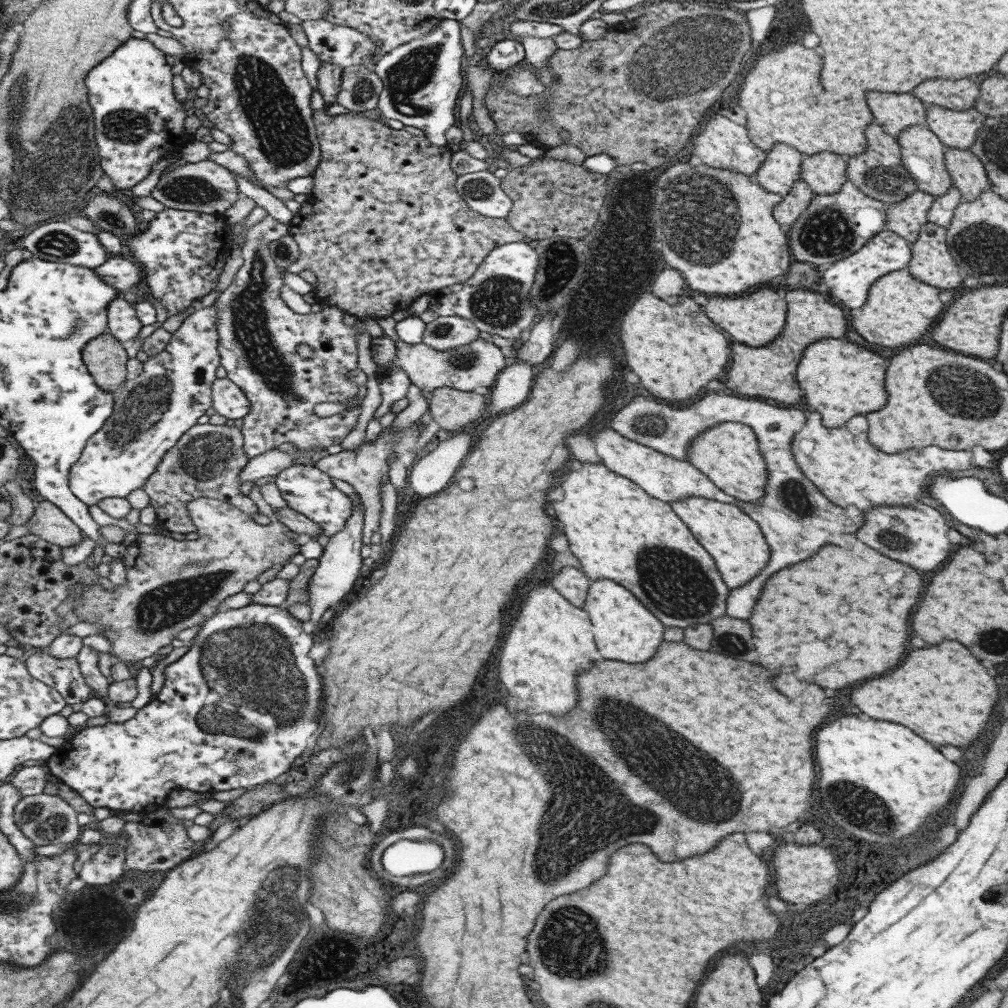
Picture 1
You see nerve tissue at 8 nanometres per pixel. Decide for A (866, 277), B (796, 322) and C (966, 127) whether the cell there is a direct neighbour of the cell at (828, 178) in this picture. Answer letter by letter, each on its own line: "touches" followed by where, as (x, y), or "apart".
A: apart
B: apart
C: apart

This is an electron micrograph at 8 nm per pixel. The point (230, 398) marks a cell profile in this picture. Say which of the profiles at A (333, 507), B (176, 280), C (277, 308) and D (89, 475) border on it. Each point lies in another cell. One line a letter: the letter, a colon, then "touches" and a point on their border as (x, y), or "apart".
A: apart
B: apart
C: touches (244, 394)
D: touches (212, 392)

